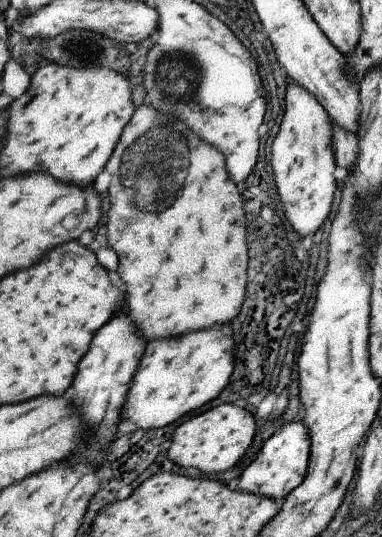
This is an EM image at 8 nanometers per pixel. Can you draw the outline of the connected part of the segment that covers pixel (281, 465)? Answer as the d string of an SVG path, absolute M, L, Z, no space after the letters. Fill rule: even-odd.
M287 423L279 429L279 433L273 433L269 439L265 439L257 453L259 455L239 475L237 491L269 497L273 501L283 501L307 477L305 471L309 471L309 461L311 461L309 429L303 423Z

